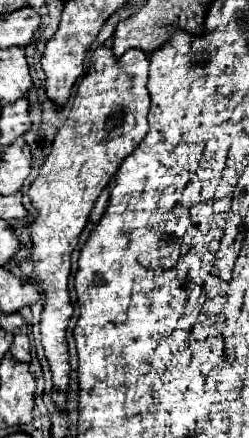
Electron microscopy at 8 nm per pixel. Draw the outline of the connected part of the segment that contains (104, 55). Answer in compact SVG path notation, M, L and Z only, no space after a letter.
M99 45L91 53L89 71L79 83L73 109L55 135L51 153L29 187L31 205L39 211L39 217L29 227L33 241L31 255L27 261L19 263L19 267L25 277L31 277L39 285L45 297L41 313L41 343L53 373L53 401L59 409L65 407L65 391L71 371L65 343L65 329L73 315L73 305L67 291L71 251L77 245L79 233L83 231L101 189L109 185L115 169L129 153L137 149L147 133L147 69L149 53L129 49L117 57L113 49Z

